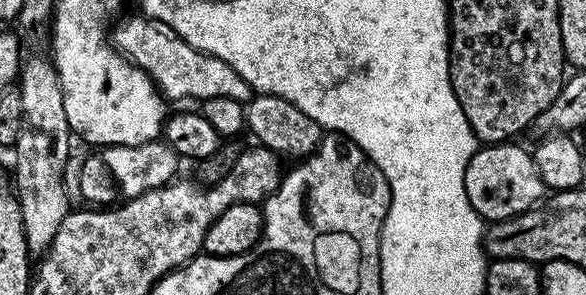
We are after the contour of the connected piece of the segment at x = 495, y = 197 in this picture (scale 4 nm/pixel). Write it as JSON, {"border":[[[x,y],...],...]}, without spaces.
{"border":[[[505,141],[481,146],[474,157],[470,157],[470,165],[466,165],[466,197],[470,197],[470,205],[474,205],[476,212],[485,221],[499,221],[521,215],[545,198],[546,188],[531,154],[514,144]]]}

